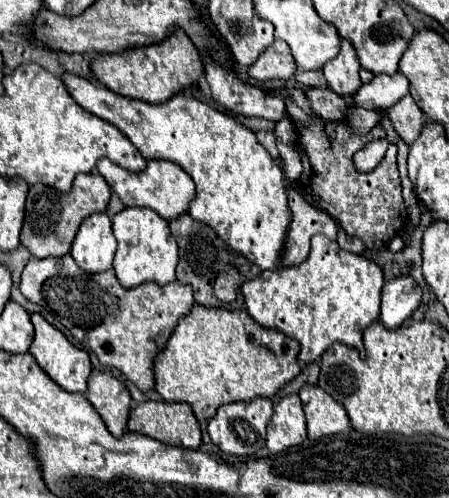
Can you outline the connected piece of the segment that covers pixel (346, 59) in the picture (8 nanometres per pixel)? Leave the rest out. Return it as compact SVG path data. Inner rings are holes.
M340 38L340 54L324 66L324 76L328 80L328 86L336 94L340 96L354 94L362 86L358 76L360 68L362 66L360 66L360 60L356 58L354 46L348 40Z

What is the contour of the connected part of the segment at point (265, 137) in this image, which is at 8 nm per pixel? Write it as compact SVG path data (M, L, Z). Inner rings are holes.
M256 132L258 136L258 142L270 152L272 158L278 158L278 148L276 148L276 140L274 140L274 134L272 132Z

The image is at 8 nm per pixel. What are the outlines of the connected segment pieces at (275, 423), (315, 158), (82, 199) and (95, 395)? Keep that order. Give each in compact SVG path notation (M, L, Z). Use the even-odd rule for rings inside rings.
M296 394L282 398L280 404L274 406L274 416L268 424L268 450L272 454L280 454L292 446L302 444L306 438L306 416L300 398Z
M282 86L282 88L272 88L268 92L272 96L282 98L284 102L290 100L292 104L296 104L298 108L302 108L306 114L312 116L310 124L292 122L296 128L296 146L300 150L300 160L304 166L298 180L304 186L308 198L318 208L328 212L348 236L360 238L367 249L381 250L387 247L408 217L404 200L402 200L400 174L398 174L398 164L396 164L398 146L390 142L384 160L372 172L360 174L354 170L352 156L364 144L376 138L386 138L386 132L382 126L374 126L366 134L356 134L352 132L346 120L326 120L318 112L314 112L310 108L310 100L306 92L300 88Z
M98 172L76 176L72 190L66 194L58 190L50 190L48 186L42 186L42 184L30 186L20 242L36 258L48 258L48 256L62 258L70 252L70 246L78 232L80 222L94 212L104 212L108 206L108 200L110 200L110 188Z
M100 372L88 378L88 400L106 422L110 434L120 438L126 430L132 402L128 388L116 376Z

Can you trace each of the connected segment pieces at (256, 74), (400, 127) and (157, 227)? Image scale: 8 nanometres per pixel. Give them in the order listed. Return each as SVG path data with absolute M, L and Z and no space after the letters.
M274 40L268 50L248 68L248 76L264 82L264 80L290 80L296 74L296 62L290 54L290 46L284 40Z
M410 96L402 98L390 110L386 110L386 114L390 116L396 133L402 136L402 140L406 140L406 144L412 144L420 136L420 130L426 122L424 112L416 106L416 102Z
M126 208L112 218L112 230L118 240L114 256L114 272L124 288L136 288L144 282L156 282L166 286L176 280L178 246L168 230L168 222L162 220L150 208Z

